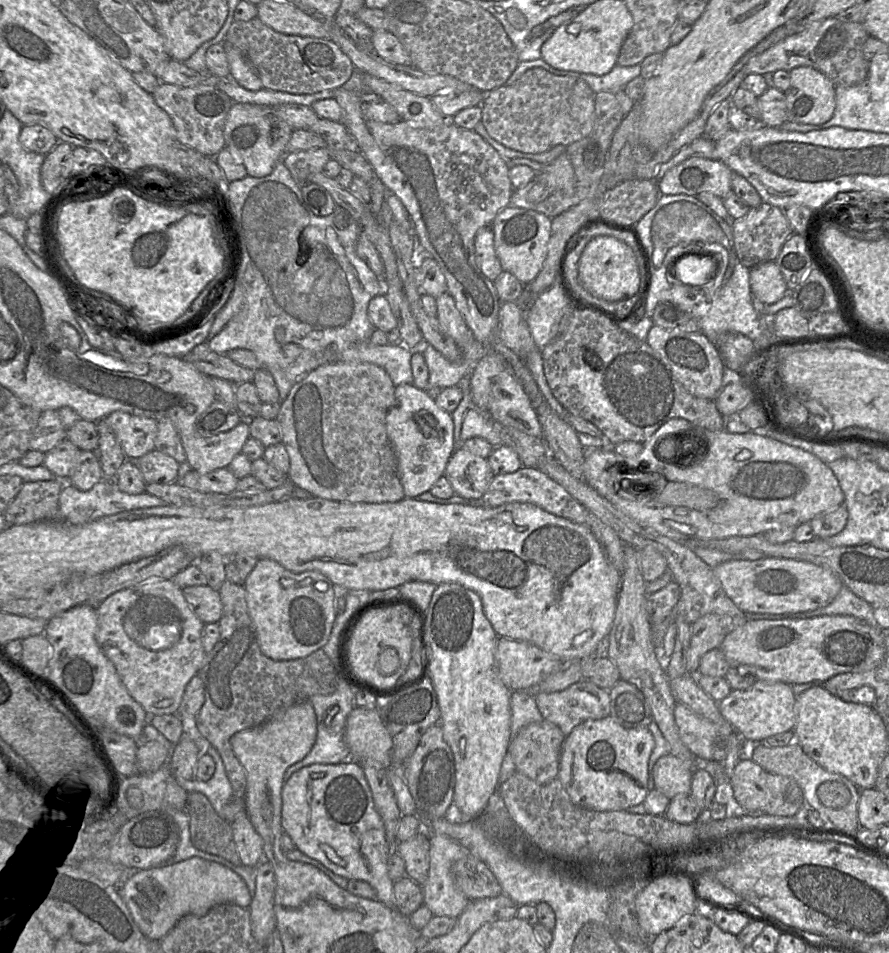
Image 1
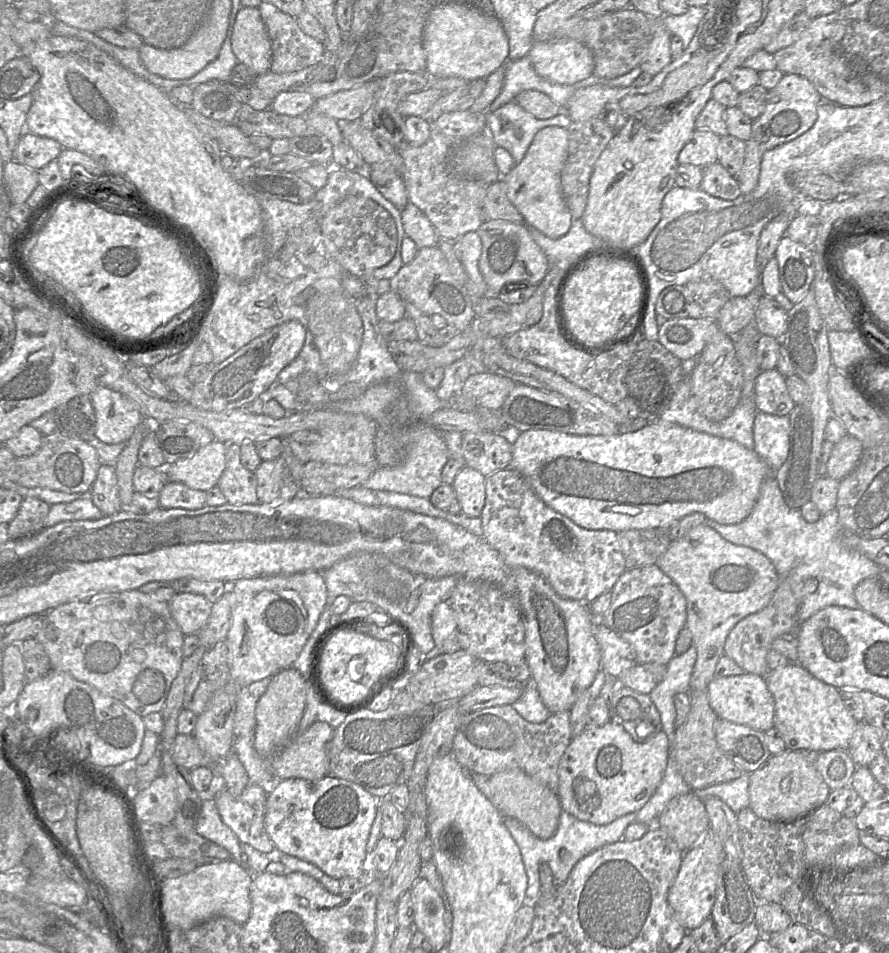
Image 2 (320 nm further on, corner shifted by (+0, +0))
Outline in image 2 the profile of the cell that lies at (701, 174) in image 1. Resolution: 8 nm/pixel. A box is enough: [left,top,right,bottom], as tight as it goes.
[678,129,721,168]

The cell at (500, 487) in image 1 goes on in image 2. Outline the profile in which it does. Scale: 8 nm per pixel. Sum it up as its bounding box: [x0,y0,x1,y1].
[481,467,626,603]

